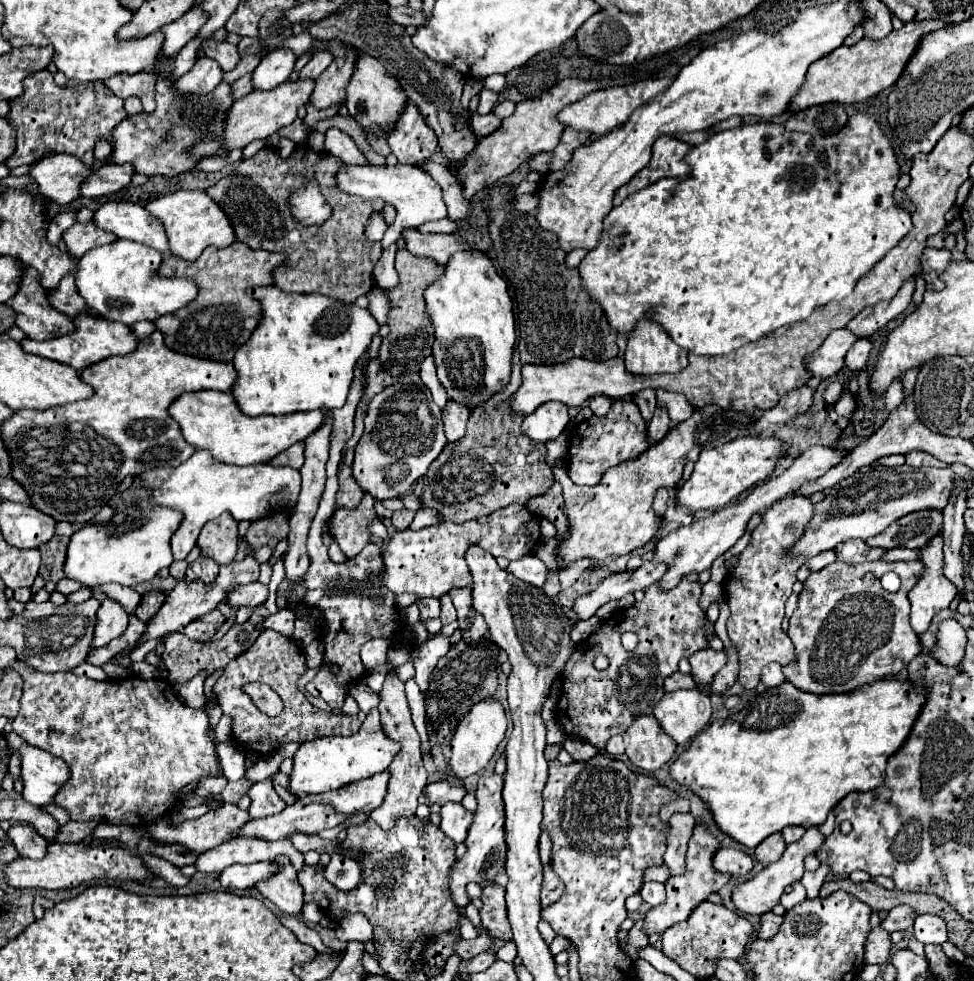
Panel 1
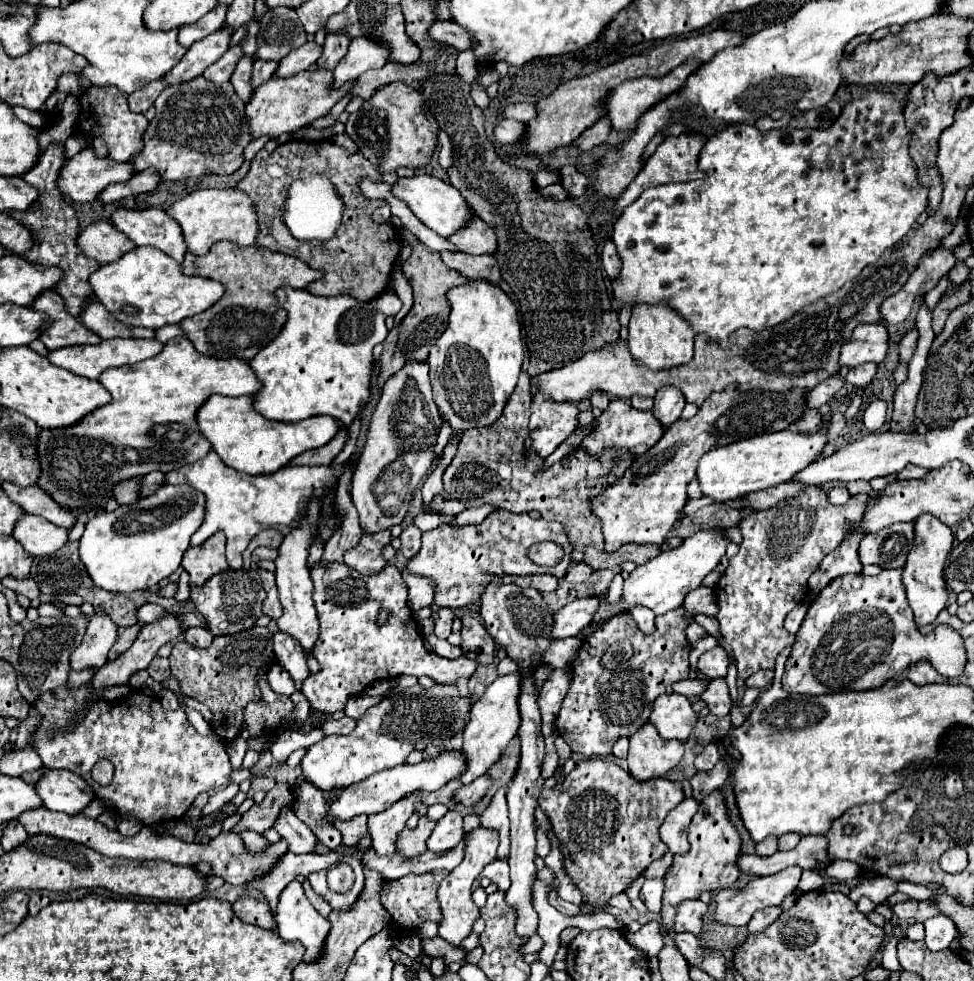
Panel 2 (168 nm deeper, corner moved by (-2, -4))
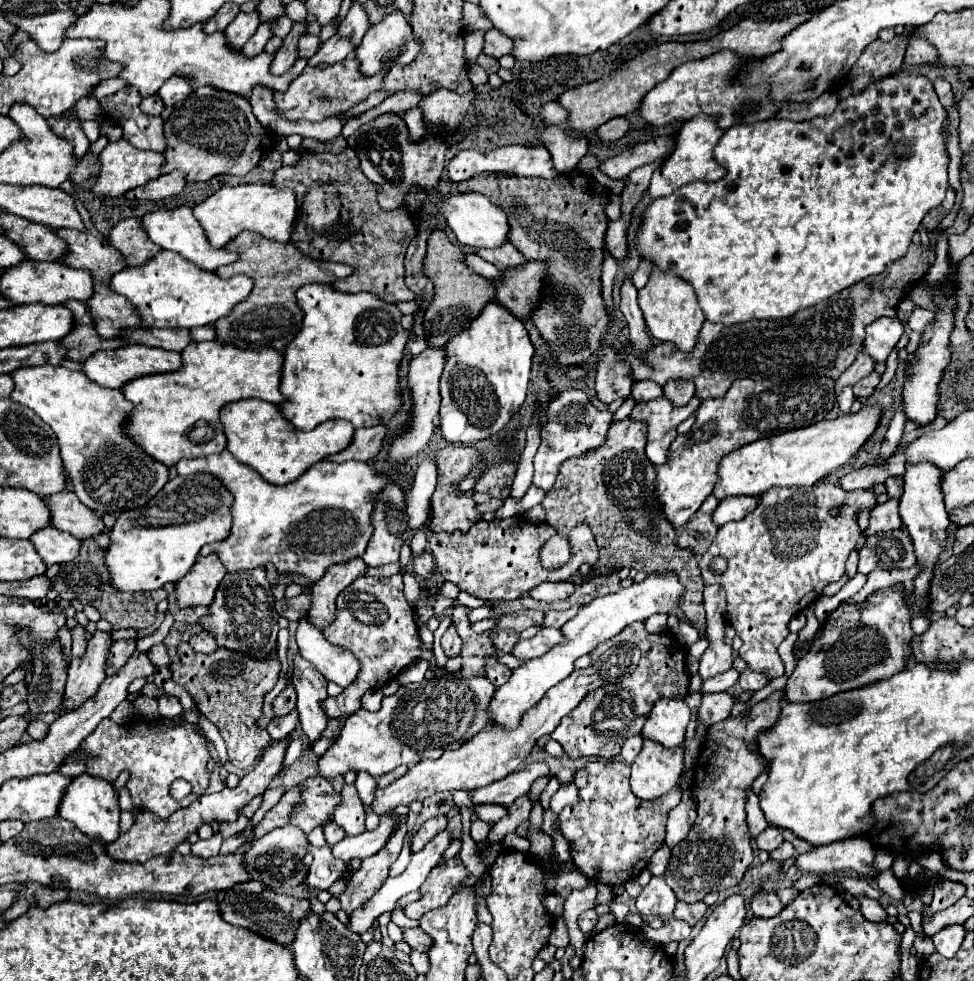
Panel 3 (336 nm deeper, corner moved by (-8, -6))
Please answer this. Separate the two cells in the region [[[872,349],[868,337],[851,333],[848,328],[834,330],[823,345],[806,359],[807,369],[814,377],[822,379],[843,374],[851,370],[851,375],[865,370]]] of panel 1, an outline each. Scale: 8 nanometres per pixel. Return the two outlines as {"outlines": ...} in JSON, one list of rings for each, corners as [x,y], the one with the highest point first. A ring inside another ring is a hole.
{"outlines":[[[[848,328],[834,330],[825,339],[823,345],[806,359],[807,369],[811,375],[824,379],[843,374],[847,351],[861,337],[862,335],[851,333]]],[[[861,337],[861,339],[855,342],[854,346],[847,351],[844,365],[845,372],[851,370],[849,374],[854,375],[865,370],[871,349],[872,342],[868,337]]]]}

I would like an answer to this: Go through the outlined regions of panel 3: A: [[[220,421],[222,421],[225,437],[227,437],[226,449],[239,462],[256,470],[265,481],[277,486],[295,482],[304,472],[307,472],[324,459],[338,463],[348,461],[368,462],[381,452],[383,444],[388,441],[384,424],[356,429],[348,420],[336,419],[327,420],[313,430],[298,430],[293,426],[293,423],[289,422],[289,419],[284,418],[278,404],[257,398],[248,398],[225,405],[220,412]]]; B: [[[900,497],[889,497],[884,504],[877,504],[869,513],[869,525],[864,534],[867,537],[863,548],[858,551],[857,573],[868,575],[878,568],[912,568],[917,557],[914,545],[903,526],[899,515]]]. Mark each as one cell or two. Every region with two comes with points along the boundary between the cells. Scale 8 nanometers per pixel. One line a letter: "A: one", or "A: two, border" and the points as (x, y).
A: two, border (356, 429), (347, 447), (325, 458)
B: two, border (902, 527), (876, 532), (867, 537)

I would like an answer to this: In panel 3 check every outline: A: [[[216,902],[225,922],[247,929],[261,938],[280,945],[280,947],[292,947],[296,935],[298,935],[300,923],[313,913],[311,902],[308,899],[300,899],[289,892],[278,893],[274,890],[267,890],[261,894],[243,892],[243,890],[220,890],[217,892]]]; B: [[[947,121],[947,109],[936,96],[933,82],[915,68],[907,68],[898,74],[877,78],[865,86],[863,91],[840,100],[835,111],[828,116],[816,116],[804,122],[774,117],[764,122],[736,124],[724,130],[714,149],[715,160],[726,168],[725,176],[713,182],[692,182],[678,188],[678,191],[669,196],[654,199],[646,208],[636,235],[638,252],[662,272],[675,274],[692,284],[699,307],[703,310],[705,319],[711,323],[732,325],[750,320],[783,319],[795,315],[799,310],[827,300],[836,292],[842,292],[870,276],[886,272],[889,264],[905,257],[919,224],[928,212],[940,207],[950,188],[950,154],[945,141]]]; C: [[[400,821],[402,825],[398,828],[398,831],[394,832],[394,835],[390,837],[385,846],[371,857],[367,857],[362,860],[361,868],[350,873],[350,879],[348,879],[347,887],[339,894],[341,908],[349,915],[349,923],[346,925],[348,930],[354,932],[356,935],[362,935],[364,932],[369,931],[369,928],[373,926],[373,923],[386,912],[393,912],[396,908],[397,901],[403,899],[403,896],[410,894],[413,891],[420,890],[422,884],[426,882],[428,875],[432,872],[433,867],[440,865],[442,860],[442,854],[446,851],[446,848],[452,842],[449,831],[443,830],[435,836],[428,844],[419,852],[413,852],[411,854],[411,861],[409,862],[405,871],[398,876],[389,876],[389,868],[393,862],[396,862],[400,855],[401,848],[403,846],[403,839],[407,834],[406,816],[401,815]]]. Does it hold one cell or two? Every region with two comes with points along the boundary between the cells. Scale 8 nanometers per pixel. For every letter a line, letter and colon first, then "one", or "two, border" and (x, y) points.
A: one
B: one
C: two, border (388, 875), (375, 891), (350, 915)

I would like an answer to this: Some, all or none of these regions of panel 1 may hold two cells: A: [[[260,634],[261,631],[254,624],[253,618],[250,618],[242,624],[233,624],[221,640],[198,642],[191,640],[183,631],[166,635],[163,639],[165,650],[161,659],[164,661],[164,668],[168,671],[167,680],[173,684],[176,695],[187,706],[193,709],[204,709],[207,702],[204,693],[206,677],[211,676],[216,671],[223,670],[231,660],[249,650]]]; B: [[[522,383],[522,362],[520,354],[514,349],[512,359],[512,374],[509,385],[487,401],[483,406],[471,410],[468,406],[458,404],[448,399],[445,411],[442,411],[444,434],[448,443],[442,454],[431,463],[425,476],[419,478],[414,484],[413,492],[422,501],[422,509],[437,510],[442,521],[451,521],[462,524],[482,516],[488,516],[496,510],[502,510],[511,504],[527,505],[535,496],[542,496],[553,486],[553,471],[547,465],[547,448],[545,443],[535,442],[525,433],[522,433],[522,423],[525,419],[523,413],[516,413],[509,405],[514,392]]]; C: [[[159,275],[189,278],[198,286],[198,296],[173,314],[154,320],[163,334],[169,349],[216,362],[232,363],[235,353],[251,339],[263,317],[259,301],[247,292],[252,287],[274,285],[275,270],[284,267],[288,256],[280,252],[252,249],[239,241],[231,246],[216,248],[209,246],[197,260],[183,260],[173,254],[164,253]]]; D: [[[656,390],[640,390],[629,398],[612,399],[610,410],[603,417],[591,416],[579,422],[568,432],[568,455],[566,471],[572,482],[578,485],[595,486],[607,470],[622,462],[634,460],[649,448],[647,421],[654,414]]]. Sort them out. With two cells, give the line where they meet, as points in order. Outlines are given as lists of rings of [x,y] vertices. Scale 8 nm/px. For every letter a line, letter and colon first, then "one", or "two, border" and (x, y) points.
A: two, border (206, 676), (200, 673), (187, 682), (175, 682), (173, 684)
B: two, border (472, 410), (465, 423), (464, 434), (458, 440), (448, 443)
C: one
D: two, border (628, 398), (636, 405), (640, 415), (646, 421)

